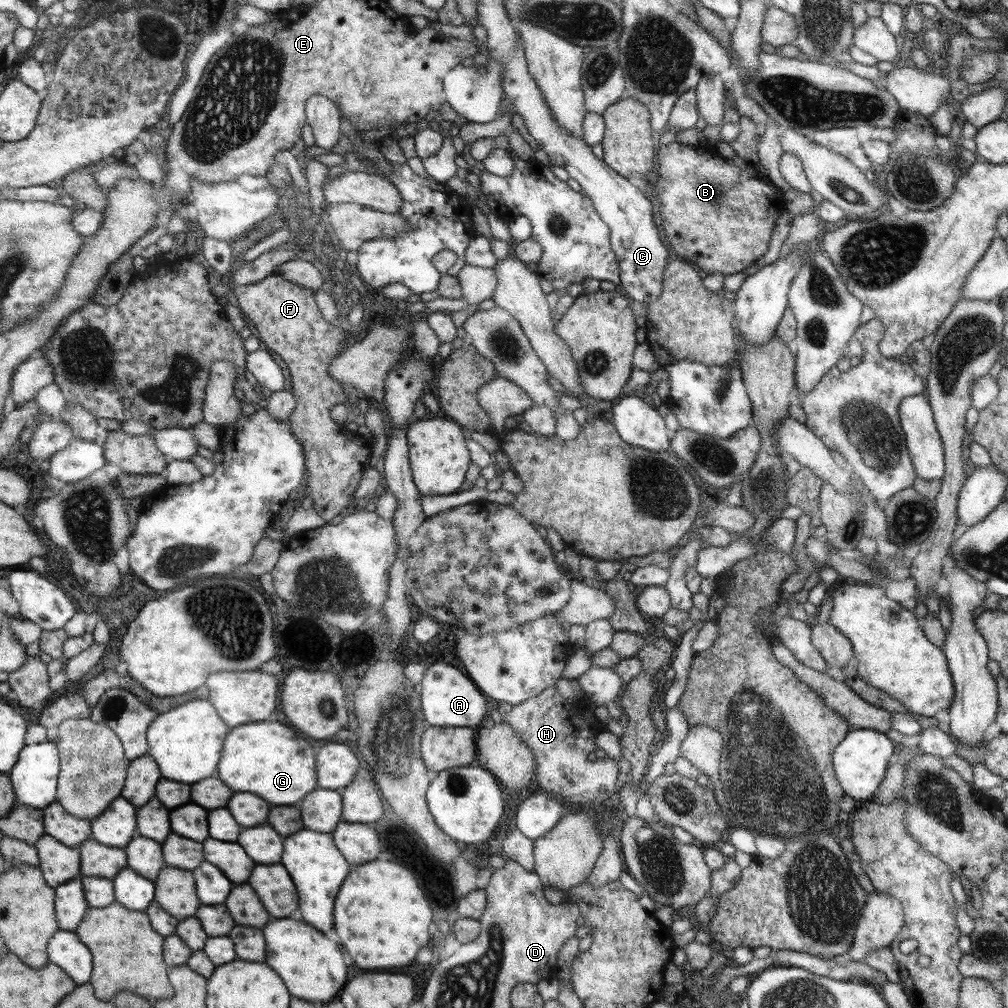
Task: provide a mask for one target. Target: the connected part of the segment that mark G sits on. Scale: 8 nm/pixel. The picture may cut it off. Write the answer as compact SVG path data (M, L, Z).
M253 722L233 727L229 732L229 740L225 740L225 752L221 752L221 768L217 768L217 778L225 780L233 792L253 792L263 800L269 800L269 806L297 806L307 792L311 792L315 784L316 756L311 746L291 730L291 726L283 726L279 722Z

